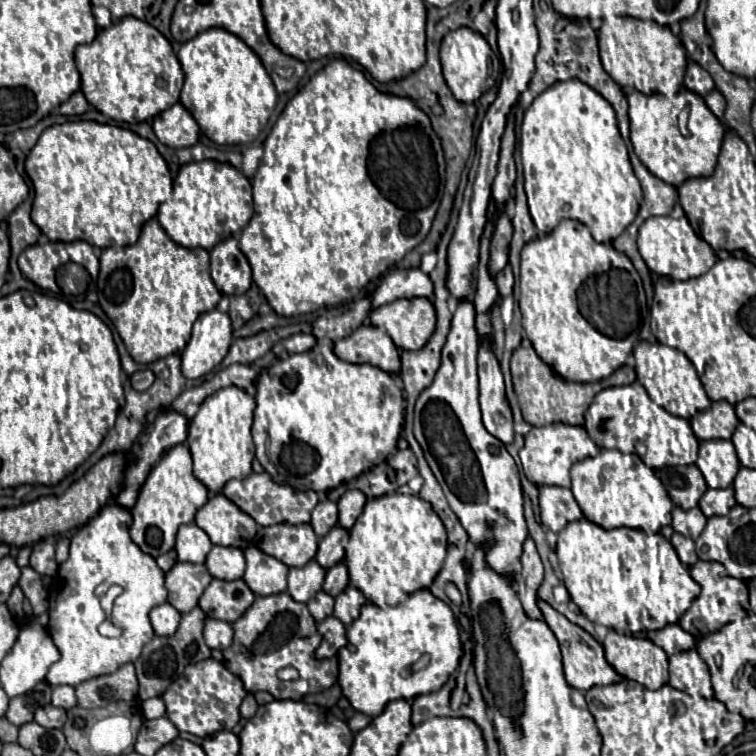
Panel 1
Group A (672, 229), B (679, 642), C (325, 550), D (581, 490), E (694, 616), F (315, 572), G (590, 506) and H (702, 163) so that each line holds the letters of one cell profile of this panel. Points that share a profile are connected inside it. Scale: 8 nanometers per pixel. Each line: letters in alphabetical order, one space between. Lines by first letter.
A
B
C
D G
E
F
H

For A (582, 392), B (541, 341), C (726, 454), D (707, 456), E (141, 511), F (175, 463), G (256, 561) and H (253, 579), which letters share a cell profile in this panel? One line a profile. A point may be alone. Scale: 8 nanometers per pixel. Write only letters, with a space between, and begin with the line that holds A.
A
B
C D
E F
G H

